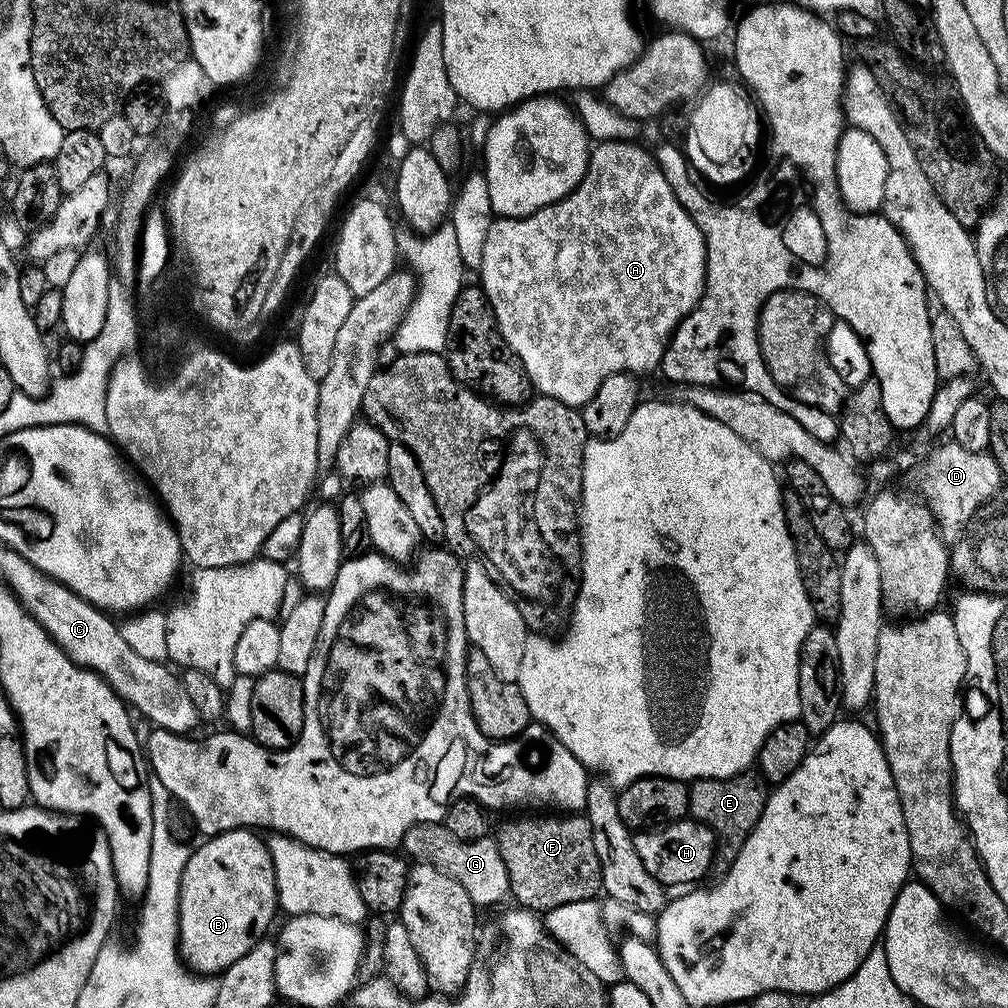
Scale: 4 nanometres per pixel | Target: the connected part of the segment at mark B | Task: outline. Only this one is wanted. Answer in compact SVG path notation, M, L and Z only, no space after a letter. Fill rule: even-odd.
M235 828L207 837L200 842L204 844L189 851L180 883L180 959L197 974L222 973L269 935L268 927L278 916L274 862L267 843L256 835L255 831L247 828Z

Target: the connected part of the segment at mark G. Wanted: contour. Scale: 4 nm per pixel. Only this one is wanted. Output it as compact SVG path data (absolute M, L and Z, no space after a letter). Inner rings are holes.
M443 823L416 824L406 830L402 848L413 861L429 864L450 874L450 878L459 882L462 890L466 890L466 894L470 894L470 898L478 906L496 904L503 896L509 895L510 874L506 874L506 862L502 862L502 854L495 839L463 840L458 838L458 834L450 834L450 830L446 830Z

